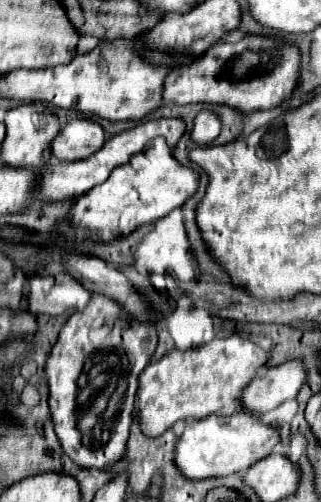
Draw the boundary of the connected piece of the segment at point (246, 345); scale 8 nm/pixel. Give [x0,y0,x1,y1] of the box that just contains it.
[135,335,267,437]

